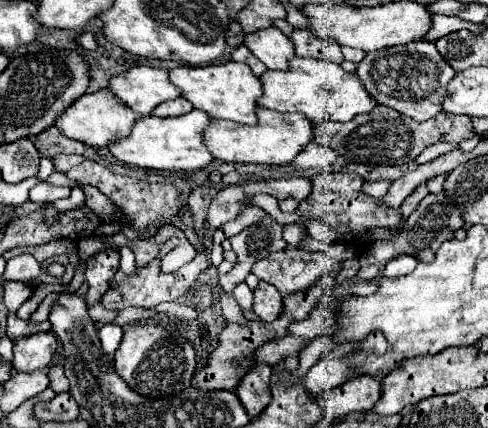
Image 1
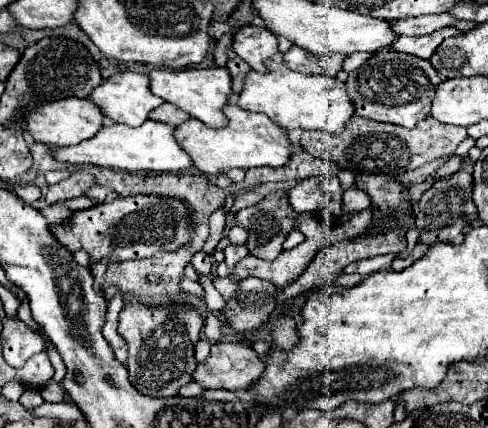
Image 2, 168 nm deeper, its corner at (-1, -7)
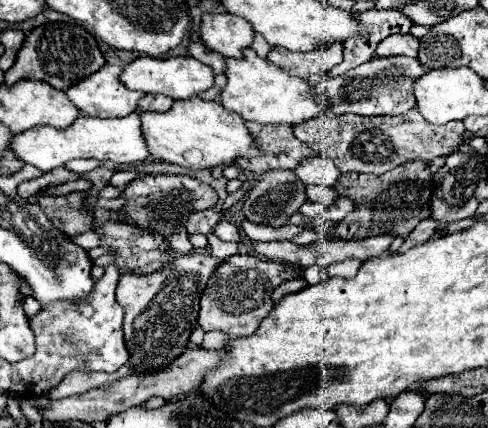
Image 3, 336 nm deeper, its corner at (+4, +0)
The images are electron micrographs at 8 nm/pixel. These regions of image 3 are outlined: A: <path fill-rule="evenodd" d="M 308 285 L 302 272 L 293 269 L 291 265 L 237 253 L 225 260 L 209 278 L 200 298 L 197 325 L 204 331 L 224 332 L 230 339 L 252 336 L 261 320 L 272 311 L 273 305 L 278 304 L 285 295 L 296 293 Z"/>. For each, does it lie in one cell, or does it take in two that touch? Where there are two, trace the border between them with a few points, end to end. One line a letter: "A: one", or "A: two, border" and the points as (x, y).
A: two, border (301, 276), (283, 281), (271, 293), (270, 298), (273, 304)

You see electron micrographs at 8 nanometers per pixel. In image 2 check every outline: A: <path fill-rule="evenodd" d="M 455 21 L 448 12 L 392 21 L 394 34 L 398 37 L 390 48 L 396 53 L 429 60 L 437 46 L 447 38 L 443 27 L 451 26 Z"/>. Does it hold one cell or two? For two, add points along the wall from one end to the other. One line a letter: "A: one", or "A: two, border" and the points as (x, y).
A: two, border (442, 29), (439, 28), (429, 34), (420, 34), (418, 36), (403, 34), (398, 36)

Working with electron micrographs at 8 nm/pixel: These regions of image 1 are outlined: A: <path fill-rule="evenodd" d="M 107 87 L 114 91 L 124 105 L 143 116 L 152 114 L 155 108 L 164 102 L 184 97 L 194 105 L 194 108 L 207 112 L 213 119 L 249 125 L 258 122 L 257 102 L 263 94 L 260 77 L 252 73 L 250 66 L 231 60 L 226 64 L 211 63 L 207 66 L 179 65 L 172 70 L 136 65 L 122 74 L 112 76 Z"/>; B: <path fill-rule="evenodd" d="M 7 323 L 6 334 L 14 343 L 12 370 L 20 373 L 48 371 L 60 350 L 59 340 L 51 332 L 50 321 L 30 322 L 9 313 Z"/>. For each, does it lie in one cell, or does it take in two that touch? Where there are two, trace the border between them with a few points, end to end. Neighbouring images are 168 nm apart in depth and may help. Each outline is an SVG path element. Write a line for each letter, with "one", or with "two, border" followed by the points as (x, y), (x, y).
A: two, border (170, 70), (168, 73), (169, 79), (180, 89), (181, 96)
B: two, border (50, 332), (40, 331), (37, 334), (20, 337), (14, 343)

